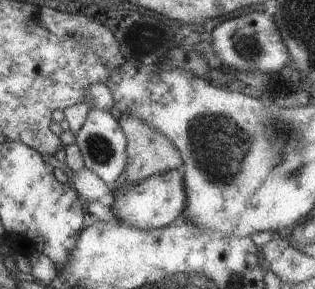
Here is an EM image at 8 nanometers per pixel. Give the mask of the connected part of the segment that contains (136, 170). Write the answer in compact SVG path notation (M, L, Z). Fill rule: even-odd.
M121 112L120 128L126 136L126 184L132 186L158 174L163 174L173 169L178 169L183 164L180 152L174 148L174 144L170 144L164 136L160 136L160 132L156 132L155 128L150 128L150 124L138 120L136 116L130 116L128 112Z

